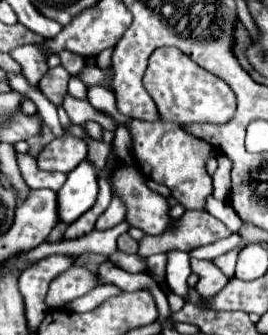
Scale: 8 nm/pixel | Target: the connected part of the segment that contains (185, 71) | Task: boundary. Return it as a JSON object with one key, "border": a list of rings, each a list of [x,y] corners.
{"border":[[[158,48],[152,52],[148,60],[148,68],[144,74],[144,88],[152,96],[158,108],[158,122],[144,122],[144,120],[130,120],[124,124],[132,136],[132,154],[134,164],[144,178],[150,178],[158,184],[170,188],[172,198],[182,204],[186,210],[206,210],[206,198],[212,194],[212,176],[206,172],[206,160],[214,158],[214,146],[186,130],[190,124],[226,124],[230,116],[236,112],[236,98],[234,92],[214,74],[206,72],[198,64],[194,64],[186,54],[178,48]]]}

